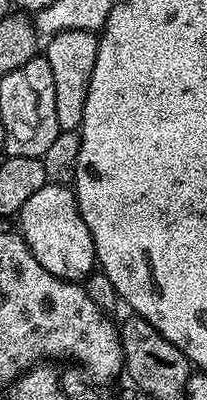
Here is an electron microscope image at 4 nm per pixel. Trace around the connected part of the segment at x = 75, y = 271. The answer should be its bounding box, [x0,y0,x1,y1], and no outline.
[19,182,95,281]

